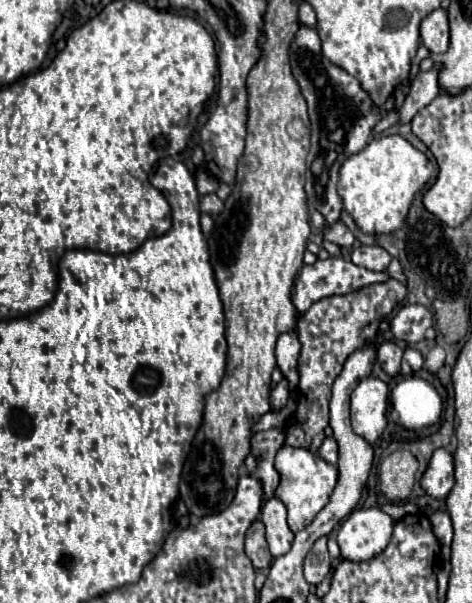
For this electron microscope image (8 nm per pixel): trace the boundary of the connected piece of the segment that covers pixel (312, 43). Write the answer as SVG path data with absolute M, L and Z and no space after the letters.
M299 23L299 29L289 45L289 61L293 77L301 85L301 93L309 107L311 117L311 151L307 155L307 173L305 173L305 193L317 211L327 219L327 225L339 219L343 209L341 197L337 195L337 179L341 163L349 155L361 151L371 137L371 129L379 121L379 113L373 109L371 97L361 89L359 81L345 73L341 67L335 67L329 59L321 57L321 39L313 27Z

